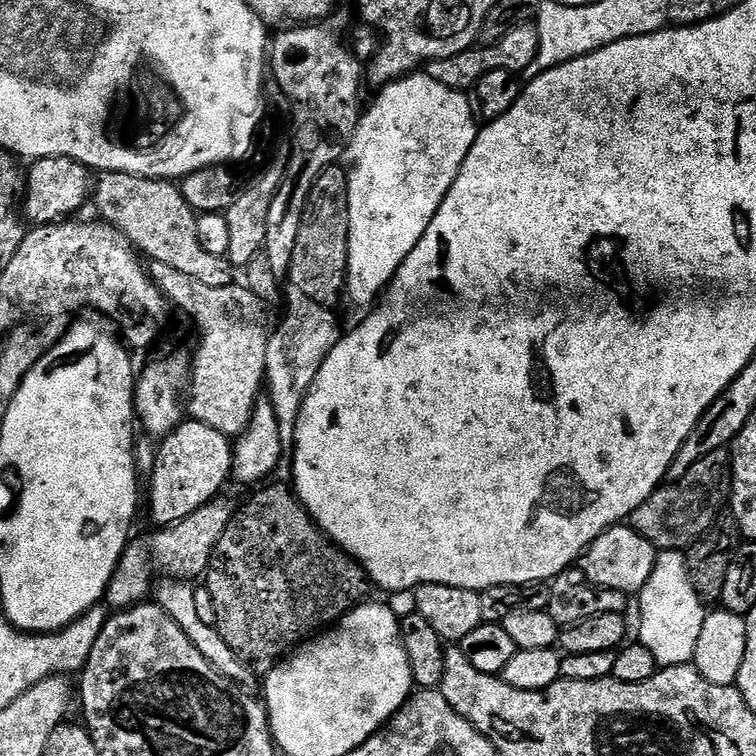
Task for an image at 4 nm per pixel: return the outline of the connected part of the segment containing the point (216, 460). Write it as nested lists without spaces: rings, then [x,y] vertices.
[[[191,418],[185,419],[181,424],[179,424],[170,435],[163,437],[159,441],[158,447],[155,449],[156,454],[156,465],[152,467],[150,473],[150,479],[152,479],[152,485],[148,488],[148,512],[152,515],[153,525],[156,526],[167,526],[169,524],[177,524],[185,520],[190,514],[194,514],[202,506],[212,503],[217,496],[221,495],[225,491],[224,483],[229,483],[232,474],[232,449],[234,447],[233,441],[229,437],[223,436],[218,430],[214,430],[214,426],[206,426],[202,422],[193,420]]]

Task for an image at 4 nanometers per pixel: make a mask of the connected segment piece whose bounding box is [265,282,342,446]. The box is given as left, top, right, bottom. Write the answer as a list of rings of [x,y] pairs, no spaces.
[[[291,282],[285,283],[283,294],[286,312],[278,330],[274,330],[269,337],[265,375],[268,391],[270,390],[268,399],[274,406],[279,434],[282,442],[288,446],[296,439],[296,424],[306,393],[320,373],[322,362],[341,340],[342,331],[340,332],[340,324],[333,314],[335,311],[306,297],[298,286]]]

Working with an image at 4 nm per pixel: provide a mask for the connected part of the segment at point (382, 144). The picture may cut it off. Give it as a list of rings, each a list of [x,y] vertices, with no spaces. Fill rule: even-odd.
[[[427,71],[401,76],[385,84],[375,95],[376,101],[369,108],[367,105],[361,115],[360,125],[346,153],[350,214],[346,300],[363,310],[377,303],[402,262],[406,262],[410,250],[414,250],[422,234],[426,234],[426,226],[430,226],[450,186],[454,186],[458,170],[462,170],[462,162],[466,162],[466,154],[470,154],[478,131],[471,99],[463,92],[442,86],[442,82],[434,82]]]

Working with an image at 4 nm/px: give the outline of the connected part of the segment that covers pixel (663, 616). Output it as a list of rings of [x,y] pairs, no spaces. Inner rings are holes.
[[[664,550],[656,557],[650,582],[638,593],[640,600],[639,643],[654,654],[657,665],[672,668],[675,664],[692,664],[696,659],[698,638],[706,615],[705,601],[694,590],[688,573],[688,558],[680,550]]]

